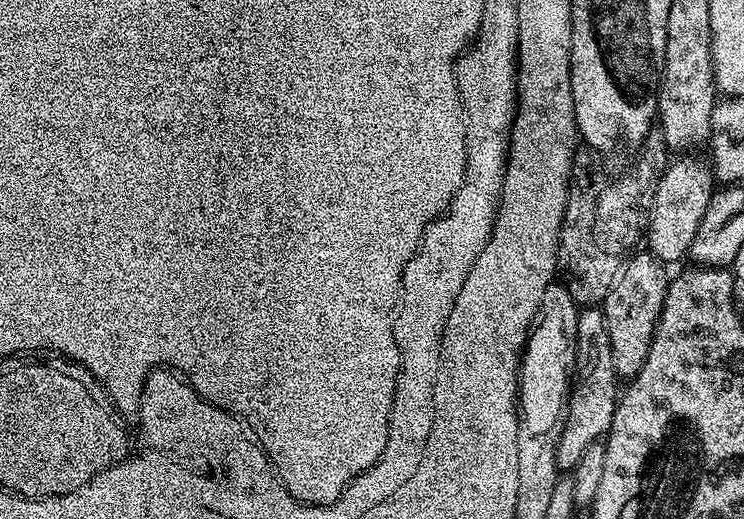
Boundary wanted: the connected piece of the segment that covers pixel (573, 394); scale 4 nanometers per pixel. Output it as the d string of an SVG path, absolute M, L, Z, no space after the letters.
M584 306L579 309L578 330L576 331L577 353L592 352L584 360L584 369L580 372L580 381L571 385L566 401L564 427L560 429L560 437L556 443L557 469L575 469L576 463L586 454L586 450L607 437L612 429L614 410L618 403L618 377L614 370L612 351L610 350L610 334L604 321L603 311L596 306Z

